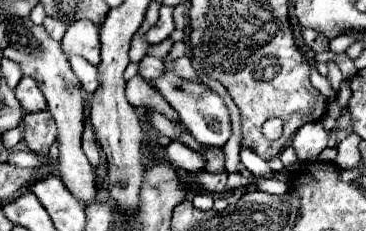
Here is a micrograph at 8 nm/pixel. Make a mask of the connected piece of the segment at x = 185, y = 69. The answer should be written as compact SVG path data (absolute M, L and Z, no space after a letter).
M181 57L181 59L177 59L177 69L175 69L175 73L177 73L179 77L185 77L185 79L195 79L195 81L201 81L201 79L197 77L195 69L191 67L189 57Z

